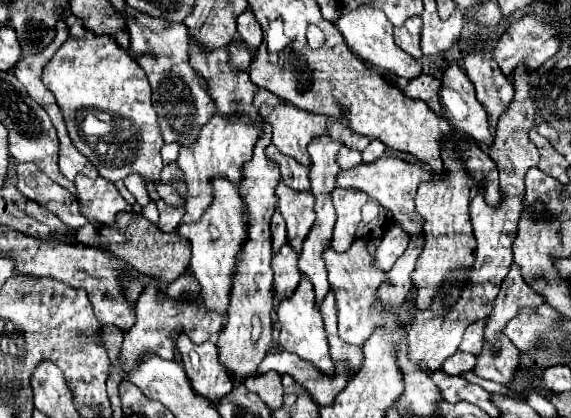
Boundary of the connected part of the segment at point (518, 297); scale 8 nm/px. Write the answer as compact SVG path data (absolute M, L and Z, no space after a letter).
M516 264L510 266L508 276L502 282L500 294L494 302L494 312L490 314L486 322L486 342L492 344L492 350L500 350L498 334L506 328L506 324L522 310L522 308L534 308L540 306L544 300L536 298L528 286L524 286L524 278L520 278L520 270L516 270Z

